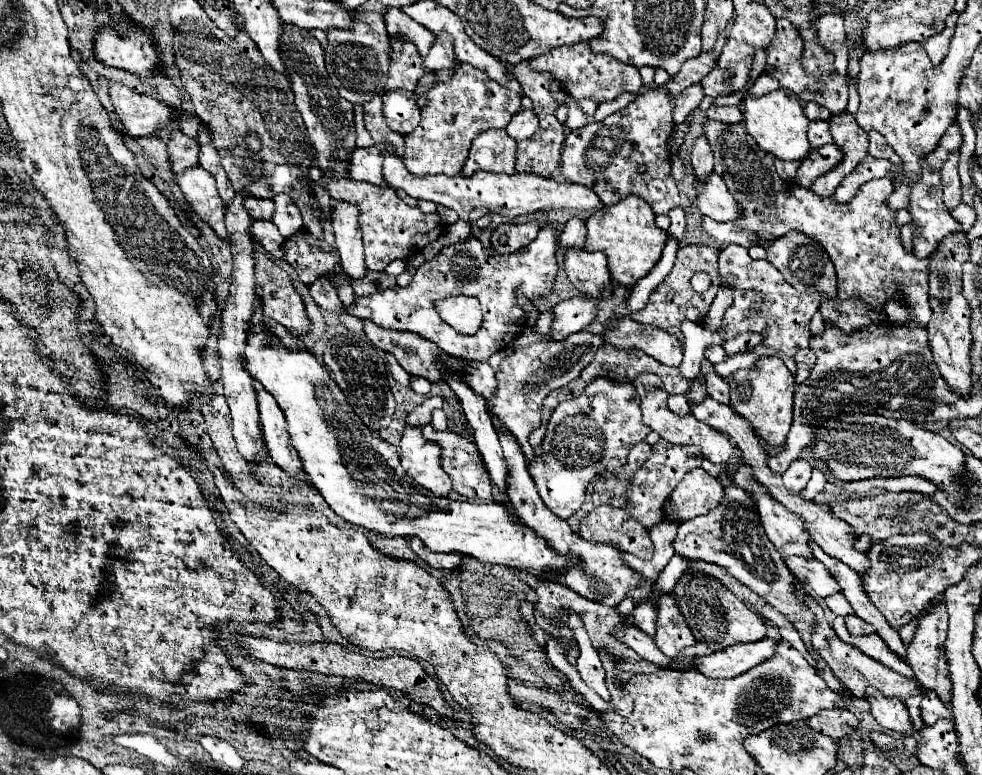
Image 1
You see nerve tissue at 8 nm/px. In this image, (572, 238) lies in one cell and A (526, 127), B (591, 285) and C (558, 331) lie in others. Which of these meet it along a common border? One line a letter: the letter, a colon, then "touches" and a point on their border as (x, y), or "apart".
A: apart
B: touches (573, 246)
C: apart

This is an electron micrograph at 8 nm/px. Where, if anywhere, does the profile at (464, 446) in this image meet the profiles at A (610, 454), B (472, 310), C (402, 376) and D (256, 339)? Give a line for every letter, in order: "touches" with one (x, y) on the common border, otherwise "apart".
A: apart
B: apart
C: apart
D: touches (479, 500)

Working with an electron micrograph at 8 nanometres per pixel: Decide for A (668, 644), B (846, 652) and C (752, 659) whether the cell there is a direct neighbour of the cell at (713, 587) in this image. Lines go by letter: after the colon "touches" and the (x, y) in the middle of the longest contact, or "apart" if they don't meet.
A: touches (683, 616)
B: apart
C: touches (739, 642)

